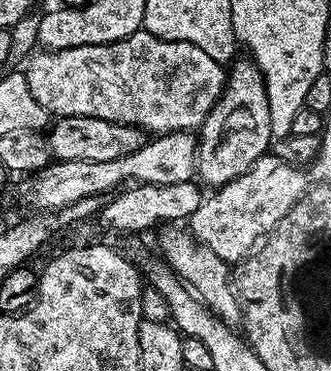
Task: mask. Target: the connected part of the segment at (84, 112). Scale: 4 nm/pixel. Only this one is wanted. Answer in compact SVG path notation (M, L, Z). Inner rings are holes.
M138 30L122 41L106 45L78 45L60 51L40 49L27 60L26 74L30 92L49 116L102 117L111 123L129 123L145 133L192 131L220 99L226 82L225 68L210 53L186 41L166 41L146 30Z

